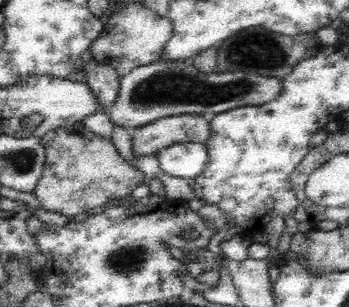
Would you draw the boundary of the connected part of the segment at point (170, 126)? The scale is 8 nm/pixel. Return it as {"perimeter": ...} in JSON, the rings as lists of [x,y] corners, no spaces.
{"perimeter":[[[197,114],[164,118],[131,132],[132,151],[134,155],[138,154],[138,157],[152,155],[180,142],[204,145],[213,137],[211,122]]]}

